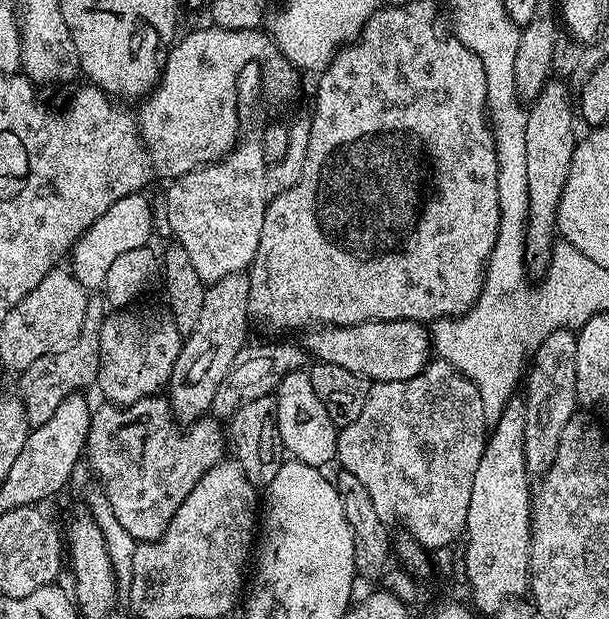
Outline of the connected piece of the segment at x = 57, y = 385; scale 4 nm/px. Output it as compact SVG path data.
M88 297L87 315L81 324L79 337L73 339L68 346L57 352L49 352L49 356L41 356L41 360L33 360L27 370L18 375L18 393L27 406L27 418L32 427L45 424L53 412L70 394L82 391L82 386L96 385L99 377L99 353L101 352L101 324L106 320L109 306L102 297Z

